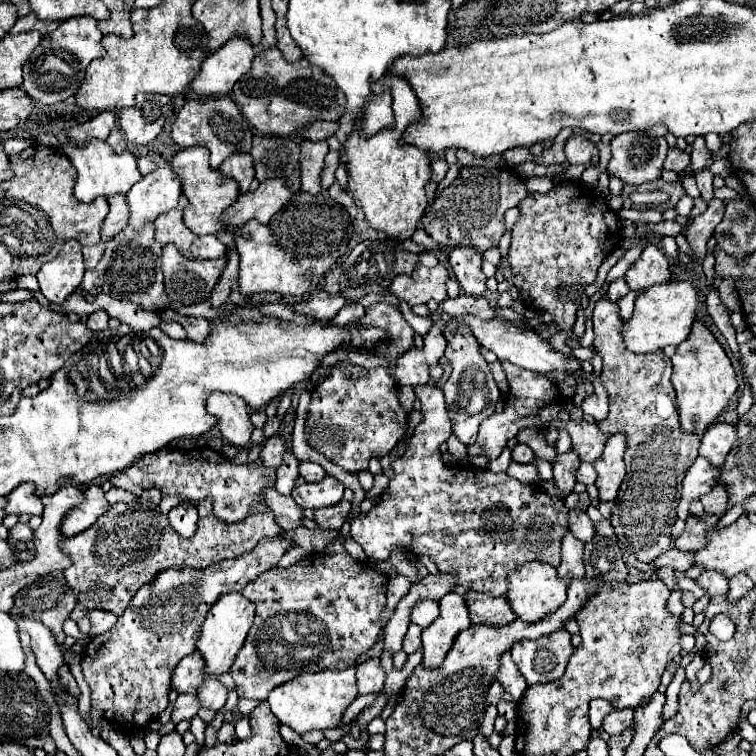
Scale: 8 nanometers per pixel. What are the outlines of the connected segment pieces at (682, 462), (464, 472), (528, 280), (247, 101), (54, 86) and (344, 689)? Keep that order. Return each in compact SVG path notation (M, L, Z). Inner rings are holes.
M606 296L594 308L594 350L602 356L602 384L610 396L610 414L598 426L610 435L626 434L626 478L612 508L612 526L618 542L640 562L654 562L672 548L672 524L676 520L680 482L698 458L700 438L678 430L678 408L670 384L672 362L662 352L634 354L626 350L618 306Z
M430 384L416 386L414 392L422 402L422 424L414 428L404 456L392 462L394 476L378 498L378 506L350 520L350 536L354 542L358 542L372 560L386 560L392 546L402 546L416 556L430 556L440 572L456 574L462 586L490 596L504 596L508 592L508 576L518 572L518 568L526 562L540 560L558 566L560 540L568 530L568 508L564 502L548 496L538 486L520 484L506 472L494 474L488 468L476 468L472 464L446 466L440 454L440 444L450 438L452 424L444 402L444 392L442 388Z
M564 180L558 182L550 192L538 194L530 192L518 208L522 216L512 228L512 244L508 260L512 274L522 276L524 284L520 286L520 300L526 308L552 314L552 324L538 328L536 334L546 338L556 352L572 356L568 342L574 338L576 322L576 292L596 282L600 264L610 252L614 252L622 242L622 224L618 214L608 208L606 198L594 186L584 184L582 180ZM556 288L568 288L568 298L560 300Z
M278 48L260 52L254 62L252 70L238 80L238 84L232 90L232 100L240 106L242 114L250 120L250 124L262 132L262 134L276 134L276 136L290 136L300 132L304 126L316 122L316 120L338 120L346 110L346 96L344 92L330 80L330 76L322 74L320 68L314 68L308 64L308 60L298 62L286 62L282 52Z
M90 16L64 20L58 30L42 38L42 44L38 44L30 60L26 60L22 88L30 94L32 100L40 104L56 104L74 96L84 82L88 64L94 58L106 56L106 48L102 46L102 36L104 34L98 30L96 20Z
M352 666L342 672L324 670L316 674L302 674L286 684L276 686L268 696L268 704L274 716L280 720L280 724L290 726L298 734L304 734L310 730L338 728L342 724L342 716L346 708L354 702L356 696L358 696L358 688L356 688L356 674Z

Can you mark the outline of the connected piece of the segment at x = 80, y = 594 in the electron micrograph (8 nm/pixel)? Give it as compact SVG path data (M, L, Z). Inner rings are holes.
M136 498L132 506L122 502L112 504L88 530L62 542L62 548L66 548L66 554L72 558L72 566L64 570L64 576L84 608L108 610L122 616L138 588L152 582L162 570L172 566L208 568L220 560L238 558L254 550L262 538L274 538L280 532L282 528L270 512L252 514L238 524L222 524L222 520L210 514L198 520L198 532L192 538L182 538L154 504Z

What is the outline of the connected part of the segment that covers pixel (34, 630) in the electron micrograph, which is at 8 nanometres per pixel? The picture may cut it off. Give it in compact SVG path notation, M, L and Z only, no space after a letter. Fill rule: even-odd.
M16 614L14 620L16 620L20 630L30 634L32 652L36 656L36 662L38 662L40 670L44 672L44 676L56 688L58 686L58 668L62 666L64 658L62 658L62 652L60 652L56 640L54 640L52 632L42 622L36 622L36 620L32 620L28 616L22 616L22 614Z

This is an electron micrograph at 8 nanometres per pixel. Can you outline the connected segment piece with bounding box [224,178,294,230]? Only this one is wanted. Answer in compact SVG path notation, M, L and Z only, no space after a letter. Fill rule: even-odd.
M264 180L256 188L256 192L246 192L238 196L232 208L224 212L224 222L228 222L230 230L246 224L252 218L258 218L262 224L266 224L292 196L294 190L290 190L286 180Z

